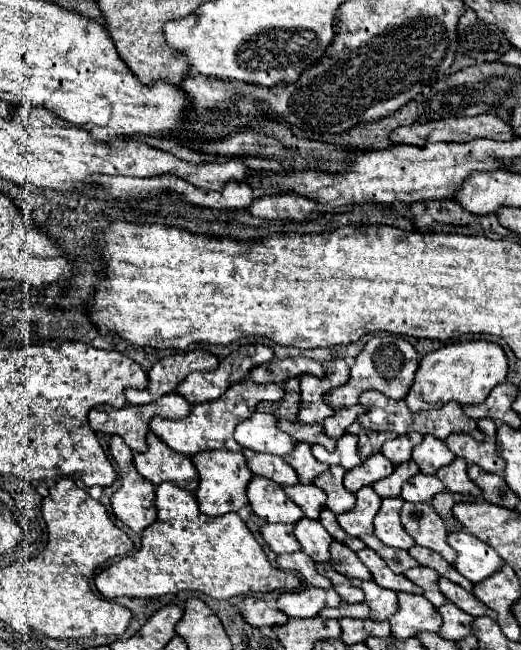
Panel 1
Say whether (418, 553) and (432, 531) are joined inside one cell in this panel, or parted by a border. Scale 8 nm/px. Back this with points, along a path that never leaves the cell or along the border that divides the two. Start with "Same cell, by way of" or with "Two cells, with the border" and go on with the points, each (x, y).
Two cells, with the border (415, 544), (419, 544), (424, 548), (437, 552), (438, 554), (440, 554), (440, 556), (442, 556), (442, 558), (446, 559), (446, 562), (452, 564)

